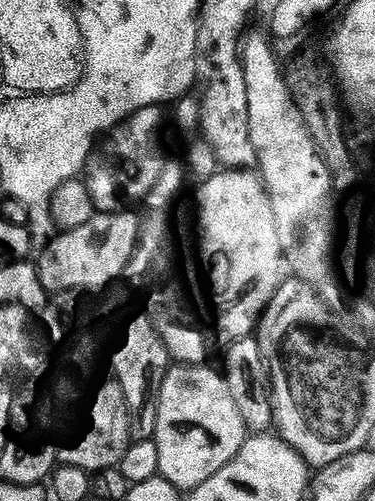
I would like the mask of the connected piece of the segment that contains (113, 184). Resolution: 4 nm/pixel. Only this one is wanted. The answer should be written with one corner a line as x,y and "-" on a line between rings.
161,104
140,107
105,134
101,144
91,152
84,166
84,180
88,195
92,195
95,210
103,213
125,210
133,206
130,205
133,201
141,202
156,182
164,160
162,128
165,127
166,121
168,125
167,114
165,117
162,110
164,109

